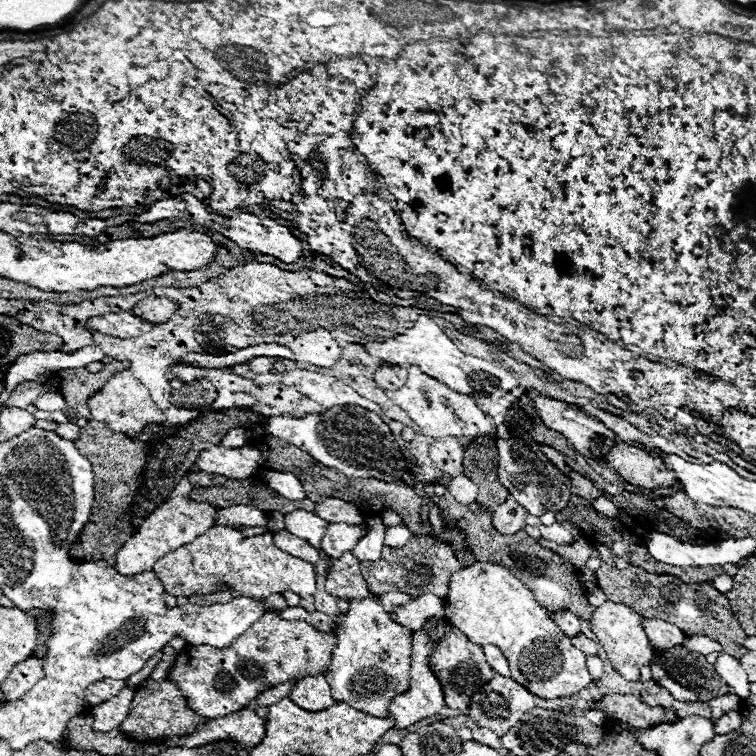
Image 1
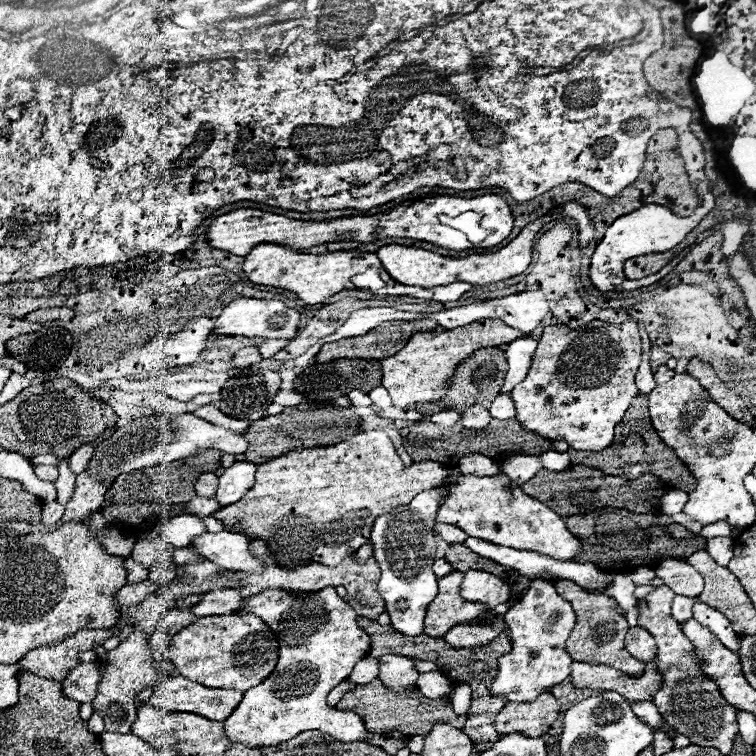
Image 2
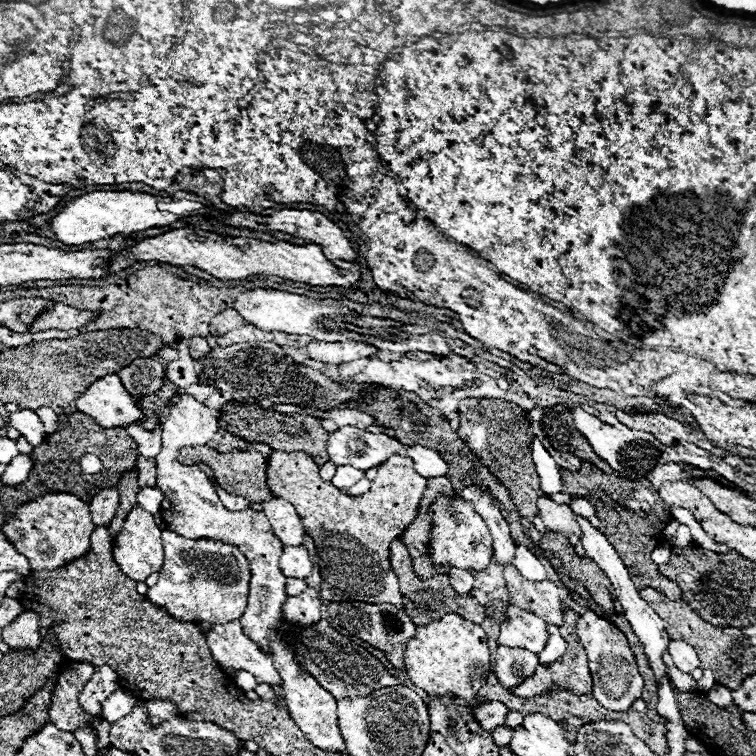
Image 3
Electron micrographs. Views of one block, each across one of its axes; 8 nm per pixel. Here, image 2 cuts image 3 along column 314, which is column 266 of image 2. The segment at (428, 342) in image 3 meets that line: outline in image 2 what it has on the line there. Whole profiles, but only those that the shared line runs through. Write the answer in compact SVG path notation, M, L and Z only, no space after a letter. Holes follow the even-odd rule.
M236 298L230 302L222 314L218 316L212 332L222 336L246 336L246 338L284 338L294 340L296 330L300 326L300 314L292 308L288 308L284 302L278 300L258 300L258 298Z

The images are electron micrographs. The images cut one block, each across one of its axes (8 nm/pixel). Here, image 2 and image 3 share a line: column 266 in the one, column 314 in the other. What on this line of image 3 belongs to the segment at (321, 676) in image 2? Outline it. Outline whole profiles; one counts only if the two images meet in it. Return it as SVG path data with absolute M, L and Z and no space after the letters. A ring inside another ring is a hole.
M306 588L300 596L288 596L282 606L282 616L288 624L292 624L294 630L308 628L316 622L320 622L320 606L322 598L316 594L314 588ZM270 632L270 654L272 654L272 662L274 668L278 670L280 678L282 678L282 686L280 690L284 692L284 700L286 700L286 708L292 714L292 720L296 722L296 726L300 726L300 730L304 732L304 736L318 746L320 750L328 750L328 752L346 752L340 728L338 728L338 702L336 698L324 690L316 678L312 674L306 672L306 668L302 668L302 664L296 658L292 640L296 634L290 634L286 638L280 638L278 634Z

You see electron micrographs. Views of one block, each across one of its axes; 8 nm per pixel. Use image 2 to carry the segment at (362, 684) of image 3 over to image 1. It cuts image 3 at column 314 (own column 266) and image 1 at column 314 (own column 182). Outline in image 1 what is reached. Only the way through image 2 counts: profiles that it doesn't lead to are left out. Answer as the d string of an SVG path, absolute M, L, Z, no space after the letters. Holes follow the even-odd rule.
M264 614L256 626L224 650L184 650L168 672L168 680L176 682L194 712L218 718L248 706L258 694L278 684L326 674L336 642L336 626L332 632L320 632L304 620L284 620L278 614Z

